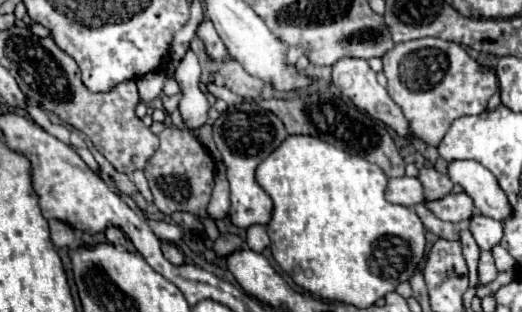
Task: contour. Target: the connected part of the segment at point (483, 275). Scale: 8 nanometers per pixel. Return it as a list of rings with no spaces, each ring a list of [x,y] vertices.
[[[482,250],[480,252],[480,266],[478,266],[478,280],[480,280],[480,284],[492,282],[496,276],[498,276],[498,272],[494,268],[492,252],[490,250]]]

